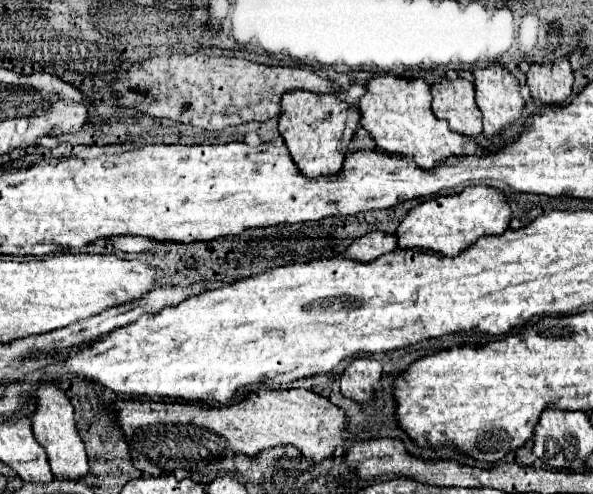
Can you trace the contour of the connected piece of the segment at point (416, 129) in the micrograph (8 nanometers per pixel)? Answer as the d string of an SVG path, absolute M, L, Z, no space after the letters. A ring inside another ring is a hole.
M378 76L368 84L368 94L360 100L360 114L362 114L360 124L372 134L372 138L384 152L402 154L414 160L422 170L432 170L434 166L438 166L449 157L462 156L462 152L471 154L474 151L477 156L491 154L490 150L476 145L474 138L468 139L467 136L448 130L448 122L438 120L430 104L432 104L430 86L424 80ZM434 140L436 140L436 150L434 150Z

